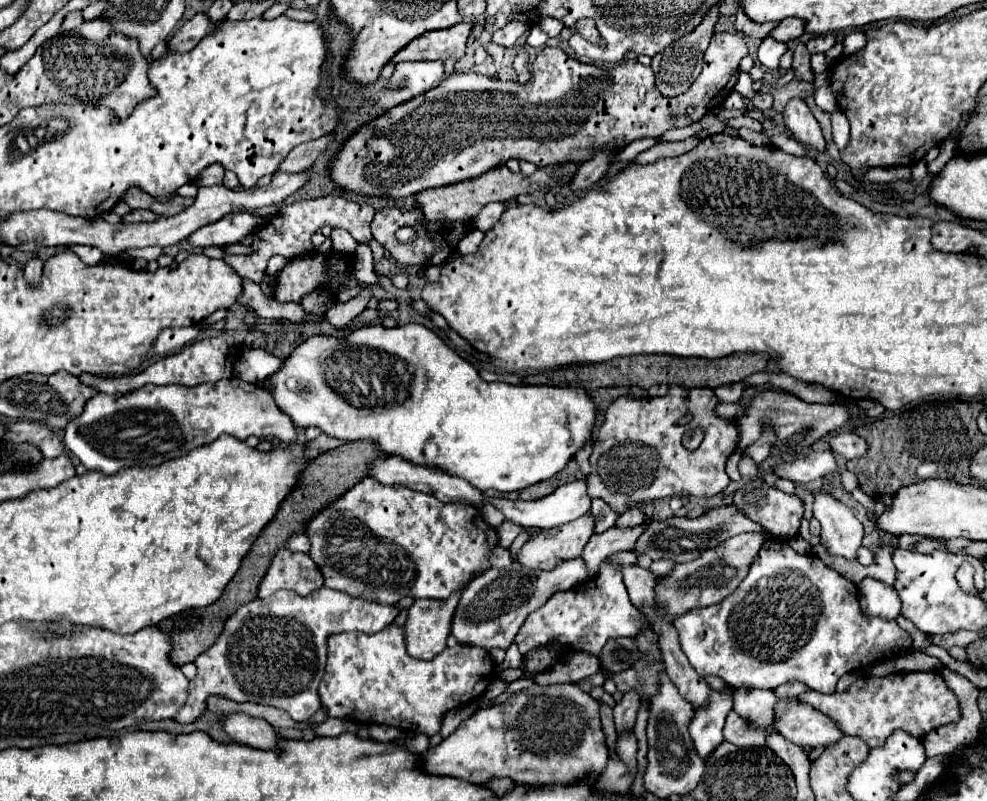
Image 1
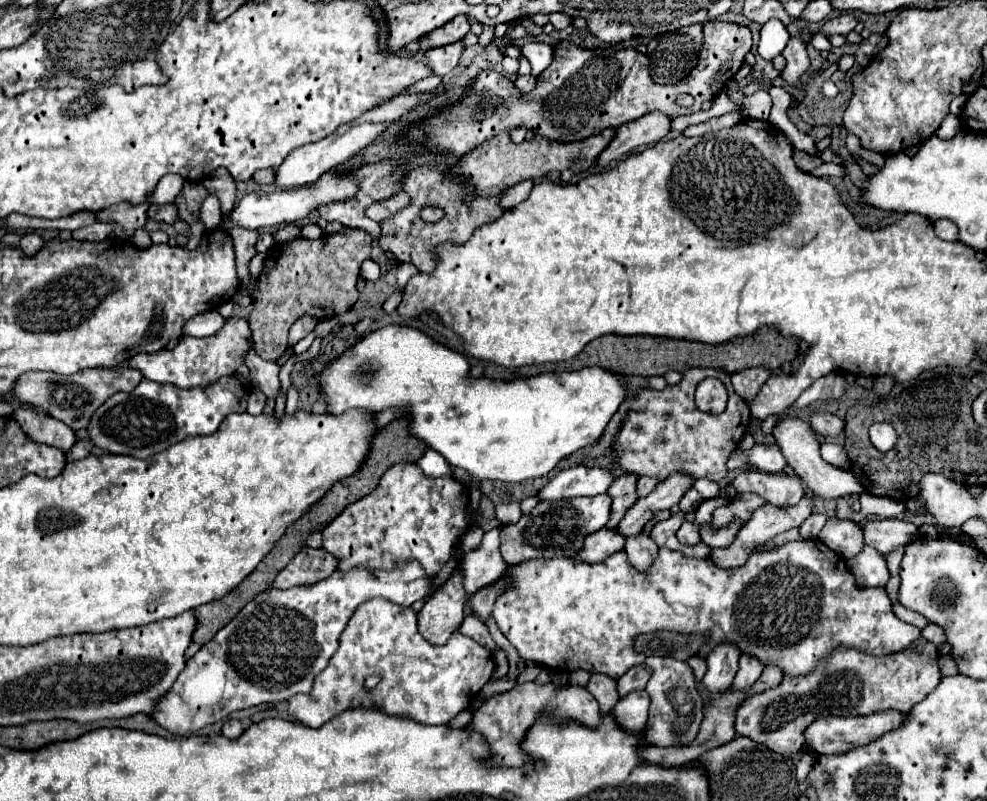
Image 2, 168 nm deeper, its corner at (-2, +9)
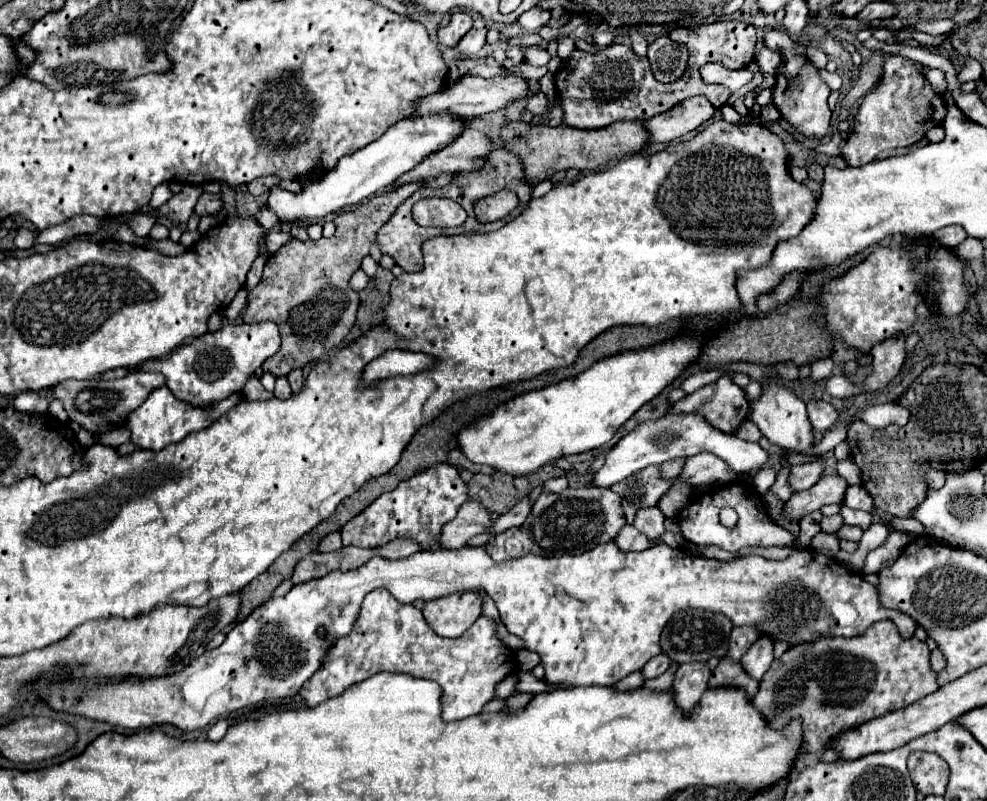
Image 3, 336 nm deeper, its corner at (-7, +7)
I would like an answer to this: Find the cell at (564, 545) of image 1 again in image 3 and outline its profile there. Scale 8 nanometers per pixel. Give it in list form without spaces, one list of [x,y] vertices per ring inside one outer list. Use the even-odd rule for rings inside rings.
[[[565,488],[559,494],[543,492],[533,504],[531,514],[525,524],[509,528],[507,532],[493,536],[489,540],[489,554],[493,560],[513,560],[525,554],[537,556],[563,556],[563,554],[581,554],[597,544],[607,544],[617,536],[625,524],[625,514],[621,508],[621,498],[607,488]]]

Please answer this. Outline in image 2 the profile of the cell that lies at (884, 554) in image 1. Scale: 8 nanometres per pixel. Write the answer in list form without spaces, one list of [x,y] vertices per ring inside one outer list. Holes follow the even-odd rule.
[[[872,520],[864,526],[864,542],[874,546],[884,556],[900,546],[910,544],[920,538],[920,532],[914,524],[902,520]]]

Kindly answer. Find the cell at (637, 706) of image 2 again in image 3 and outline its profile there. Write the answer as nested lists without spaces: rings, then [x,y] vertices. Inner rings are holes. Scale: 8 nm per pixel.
[[[671,664],[669,672],[665,672],[663,676],[659,676],[659,678],[655,678],[655,680],[645,680],[641,688],[655,690],[655,692],[665,692],[665,690],[669,690],[669,680],[673,680],[673,668],[677,668],[677,664]]]

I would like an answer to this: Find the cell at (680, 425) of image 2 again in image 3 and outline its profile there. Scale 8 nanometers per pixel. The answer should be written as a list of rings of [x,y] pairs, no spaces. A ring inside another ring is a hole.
[[[729,376],[719,378],[693,394],[675,402],[671,414],[701,414],[709,424],[725,434],[735,434],[749,416],[749,400],[743,388],[733,384]]]

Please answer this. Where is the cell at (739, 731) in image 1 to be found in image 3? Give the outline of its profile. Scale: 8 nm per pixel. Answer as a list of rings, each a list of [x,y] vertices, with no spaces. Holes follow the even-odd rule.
[[[883,620],[871,624],[863,636],[857,638],[825,638],[801,646],[789,648],[781,660],[773,662],[773,668],[763,676],[759,682],[759,692],[751,700],[753,708],[765,718],[771,730],[785,730],[791,720],[801,718],[803,722],[803,738],[801,738],[801,752],[817,752],[823,750],[825,744],[839,732],[847,728],[855,728],[875,716],[881,716],[891,710],[905,708],[931,692],[937,686],[937,674],[929,662],[931,650],[925,642],[917,638],[903,640],[893,622]]]

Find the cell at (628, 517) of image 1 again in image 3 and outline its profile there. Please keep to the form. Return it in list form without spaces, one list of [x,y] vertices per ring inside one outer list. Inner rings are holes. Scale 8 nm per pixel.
[[[669,460],[669,462],[663,462],[663,464],[659,464],[661,478],[663,478],[663,480],[671,480],[671,478],[675,478],[675,476],[681,472],[681,468],[683,468],[683,462],[685,462],[685,460]]]

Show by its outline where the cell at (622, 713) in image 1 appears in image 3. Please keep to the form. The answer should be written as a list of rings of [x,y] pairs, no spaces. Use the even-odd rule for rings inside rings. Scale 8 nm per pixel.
[[[657,654],[655,658],[651,658],[651,660],[643,666],[641,674],[643,674],[645,680],[649,680],[649,678],[657,678],[657,676],[661,676],[663,672],[667,672],[669,664],[671,664],[671,660],[669,660],[665,654]]]

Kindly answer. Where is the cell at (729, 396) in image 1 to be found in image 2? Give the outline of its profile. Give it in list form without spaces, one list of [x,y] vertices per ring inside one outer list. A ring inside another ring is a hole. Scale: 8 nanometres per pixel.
[[[748,368],[732,374],[732,386],[740,398],[744,398],[746,402],[752,402],[760,386],[768,380],[768,376],[770,376],[768,368]]]

